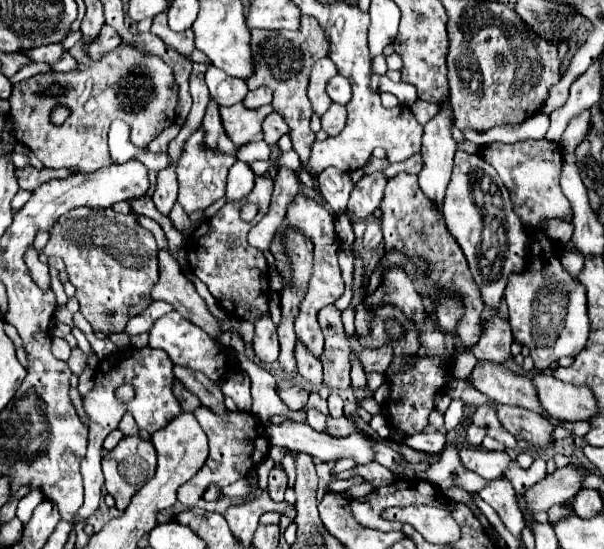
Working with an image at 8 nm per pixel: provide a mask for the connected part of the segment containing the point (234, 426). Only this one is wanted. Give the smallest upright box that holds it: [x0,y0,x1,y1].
[178,406,270,508]

